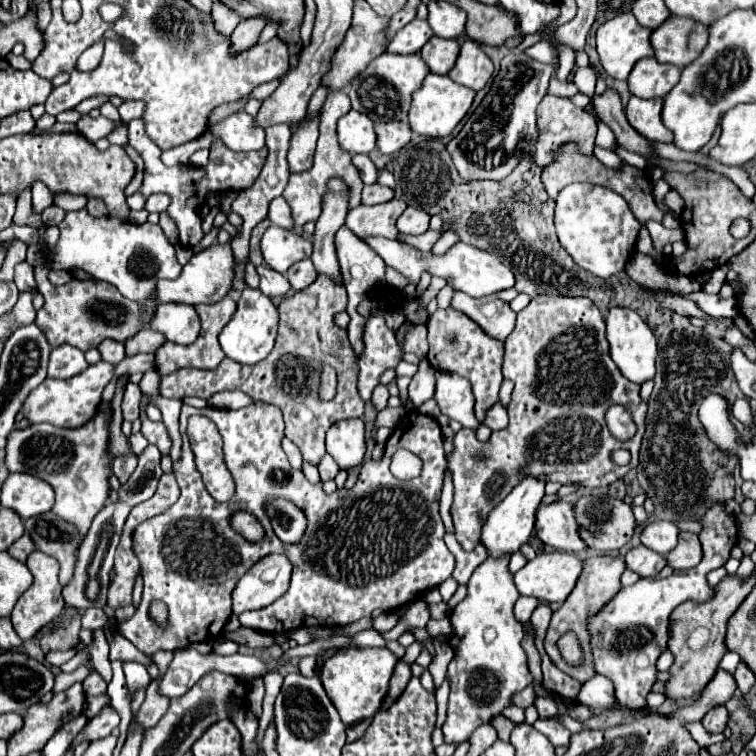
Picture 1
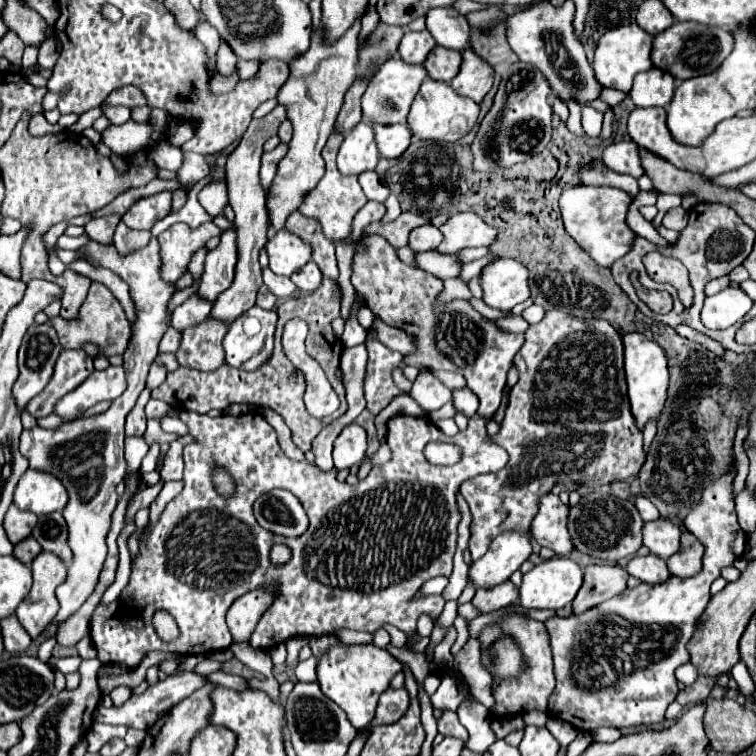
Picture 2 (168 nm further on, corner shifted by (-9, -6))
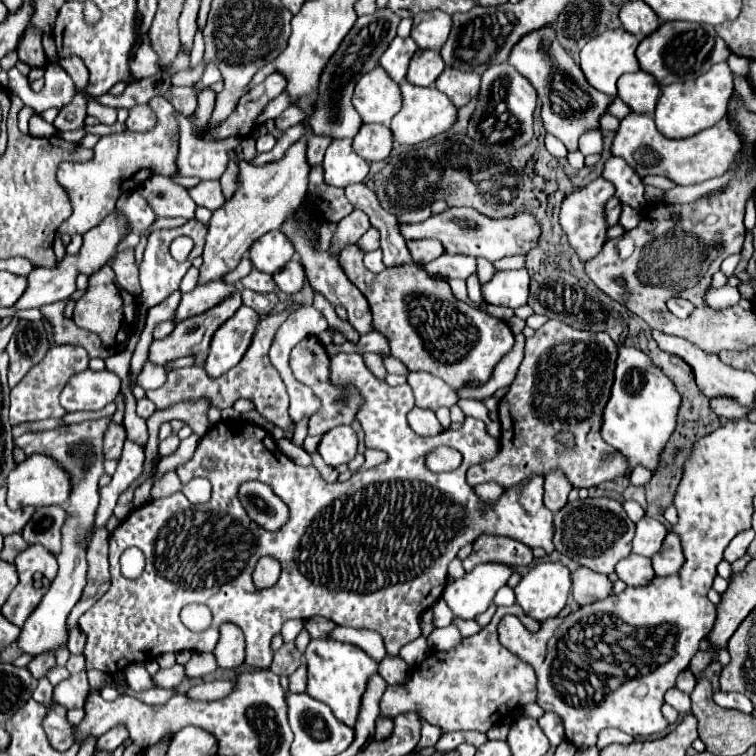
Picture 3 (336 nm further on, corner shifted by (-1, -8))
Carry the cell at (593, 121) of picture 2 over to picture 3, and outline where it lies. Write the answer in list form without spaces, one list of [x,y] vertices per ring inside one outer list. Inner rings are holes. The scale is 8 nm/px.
[[[589,130],[589,132],[585,132],[579,138],[579,152],[583,156],[599,154],[601,152],[601,146],[603,146],[603,140],[601,140],[601,132],[599,130]]]

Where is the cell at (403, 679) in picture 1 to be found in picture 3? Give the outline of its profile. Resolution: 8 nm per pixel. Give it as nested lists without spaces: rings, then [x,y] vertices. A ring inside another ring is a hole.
[[[377,718],[377,730],[375,730],[375,738],[373,740],[385,740],[387,734],[391,734],[393,730],[393,720],[391,718]]]

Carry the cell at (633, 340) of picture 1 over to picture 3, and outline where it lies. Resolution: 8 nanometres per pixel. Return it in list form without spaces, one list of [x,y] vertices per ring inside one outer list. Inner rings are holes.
[[[619,350],[615,382],[609,402],[603,408],[601,436],[607,444],[617,448],[617,452],[627,458],[629,472],[635,466],[645,466],[651,472],[659,468],[659,456],[663,454],[667,440],[675,432],[679,404],[681,398],[675,384],[641,350]]]

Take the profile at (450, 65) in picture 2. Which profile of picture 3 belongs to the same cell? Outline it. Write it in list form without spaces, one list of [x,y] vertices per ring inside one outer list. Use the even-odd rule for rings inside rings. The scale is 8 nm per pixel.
[[[417,50],[411,58],[407,80],[415,86],[431,86],[445,70],[441,54],[435,50]]]

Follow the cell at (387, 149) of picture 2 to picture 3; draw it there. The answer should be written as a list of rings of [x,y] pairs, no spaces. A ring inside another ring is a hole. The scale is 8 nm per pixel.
[[[363,124],[353,138],[353,150],[367,162],[385,160],[391,152],[393,136],[383,124]]]

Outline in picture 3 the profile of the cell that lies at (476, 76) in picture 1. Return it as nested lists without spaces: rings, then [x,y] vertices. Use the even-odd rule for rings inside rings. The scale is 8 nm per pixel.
[[[445,68],[443,74],[435,82],[435,88],[441,90],[445,96],[449,96],[449,100],[459,108],[477,96],[479,84],[481,84],[481,78],[475,72]]]

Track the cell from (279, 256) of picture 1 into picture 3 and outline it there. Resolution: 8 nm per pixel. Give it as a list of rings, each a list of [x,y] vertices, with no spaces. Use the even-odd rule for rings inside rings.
[[[281,230],[263,234],[259,240],[255,240],[255,244],[249,250],[249,258],[253,266],[259,272],[267,272],[267,274],[279,272],[291,260],[293,254],[295,248]]]

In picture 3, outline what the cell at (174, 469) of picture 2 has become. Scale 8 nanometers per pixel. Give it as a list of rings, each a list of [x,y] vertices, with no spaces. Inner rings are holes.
[[[169,436],[169,438],[165,438],[165,440],[161,440],[159,442],[159,454],[161,456],[169,456],[169,454],[173,454],[175,450],[177,450],[177,446],[179,446],[179,436]]]

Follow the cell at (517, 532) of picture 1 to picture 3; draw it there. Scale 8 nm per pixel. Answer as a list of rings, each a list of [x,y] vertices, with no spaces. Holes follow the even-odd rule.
[[[479,564],[473,572],[447,584],[443,600],[451,608],[453,618],[475,620],[483,614],[491,606],[495,592],[507,584],[511,572],[513,570],[503,564]]]

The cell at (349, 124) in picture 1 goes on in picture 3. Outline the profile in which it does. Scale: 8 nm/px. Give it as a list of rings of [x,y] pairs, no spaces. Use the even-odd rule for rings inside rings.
[[[349,138],[333,140],[323,158],[323,172],[325,184],[345,188],[349,184],[363,182],[369,172],[369,164],[353,152]]]

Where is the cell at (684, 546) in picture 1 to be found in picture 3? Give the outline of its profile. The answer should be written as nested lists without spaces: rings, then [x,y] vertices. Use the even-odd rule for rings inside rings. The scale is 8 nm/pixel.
[[[669,532],[663,540],[661,550],[651,560],[653,560],[653,570],[657,576],[677,574],[685,562],[685,556],[683,556],[683,550],[679,544],[679,536]]]

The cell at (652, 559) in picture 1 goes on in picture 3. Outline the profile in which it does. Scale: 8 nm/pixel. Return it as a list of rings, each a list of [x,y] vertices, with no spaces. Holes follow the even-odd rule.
[[[631,554],[627,558],[623,558],[617,568],[615,568],[619,580],[623,580],[627,586],[647,586],[655,572],[651,566],[651,558],[639,556],[639,554]]]

